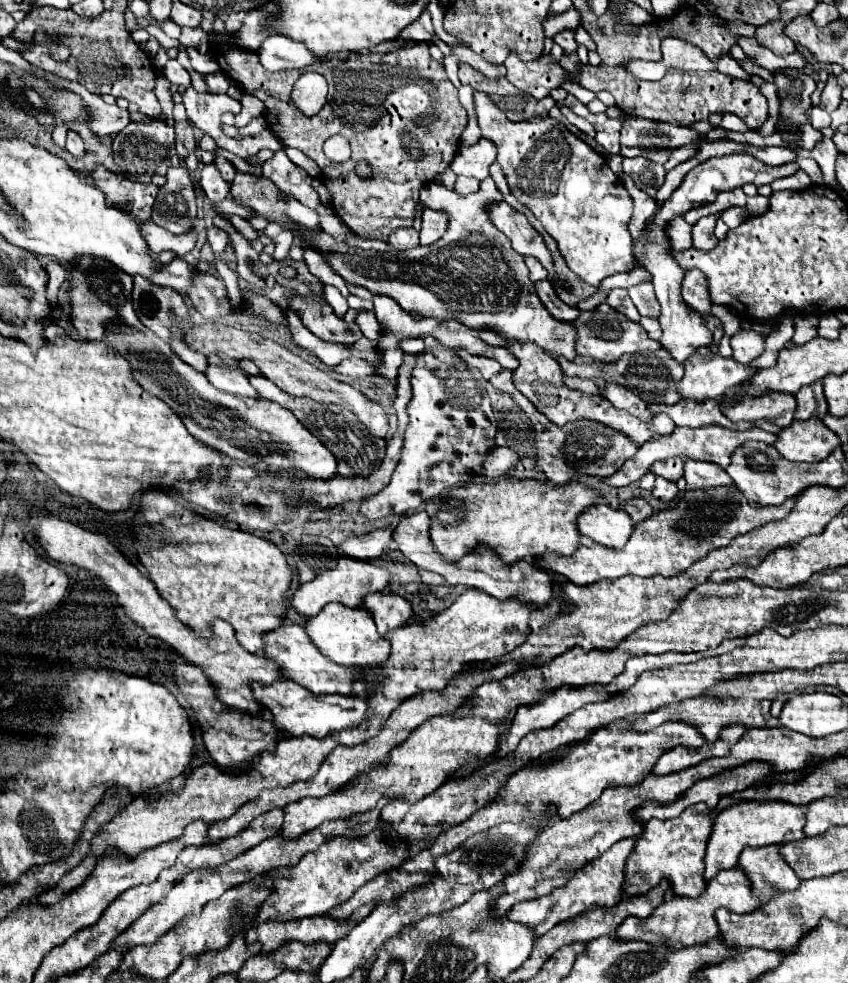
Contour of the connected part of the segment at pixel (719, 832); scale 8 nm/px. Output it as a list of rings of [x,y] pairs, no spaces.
[[[744,801],[744,803],[738,803],[734,807],[720,811],[720,815],[714,819],[712,835],[710,835],[708,845],[706,845],[704,879],[710,881],[722,869],[736,869],[738,867],[738,855],[744,847],[780,845],[780,843],[804,839],[806,837],[802,831],[804,815],[806,815],[806,805],[796,807],[796,805],[782,803],[782,801],[768,801],[768,803]]]

